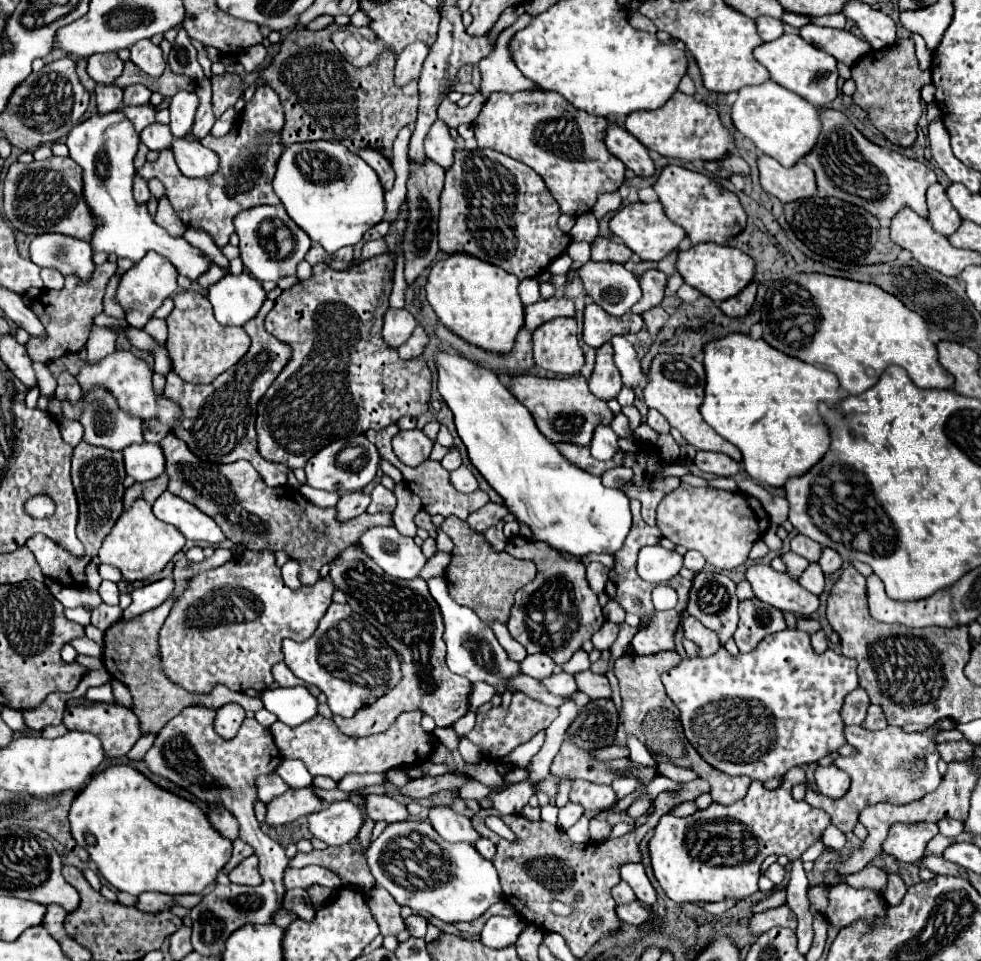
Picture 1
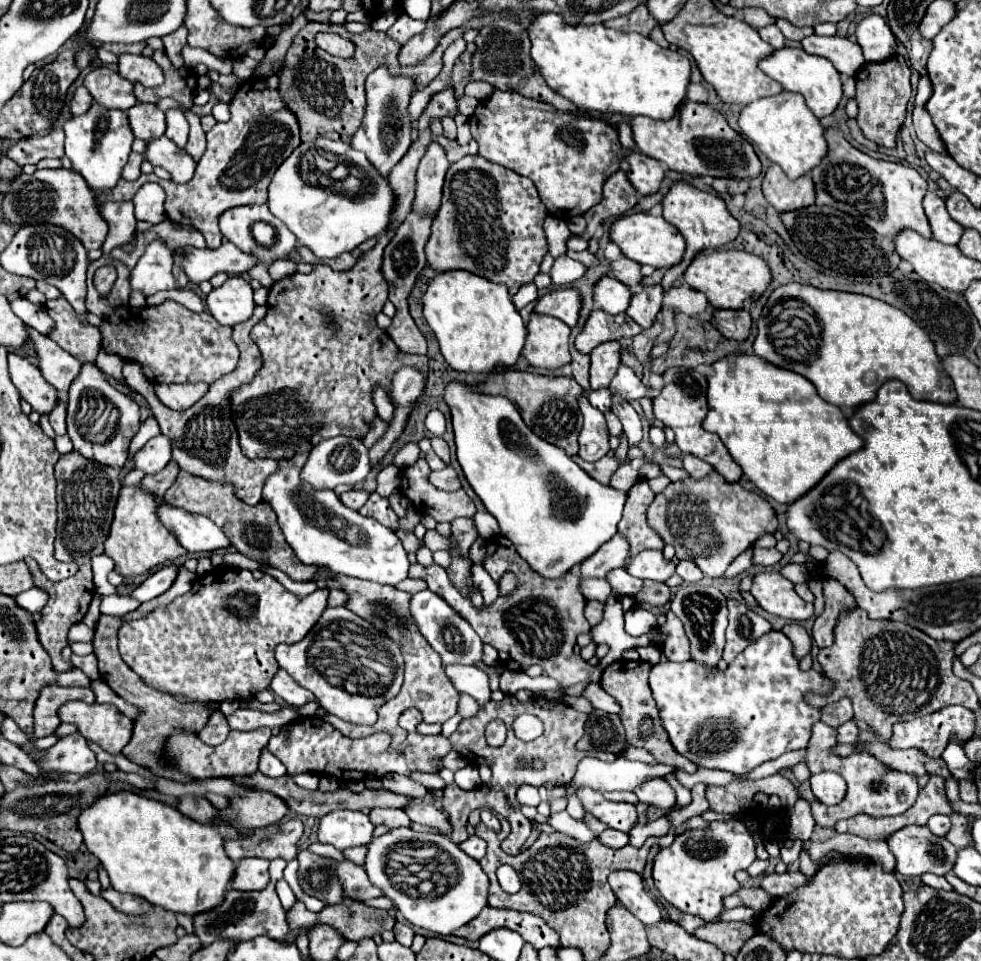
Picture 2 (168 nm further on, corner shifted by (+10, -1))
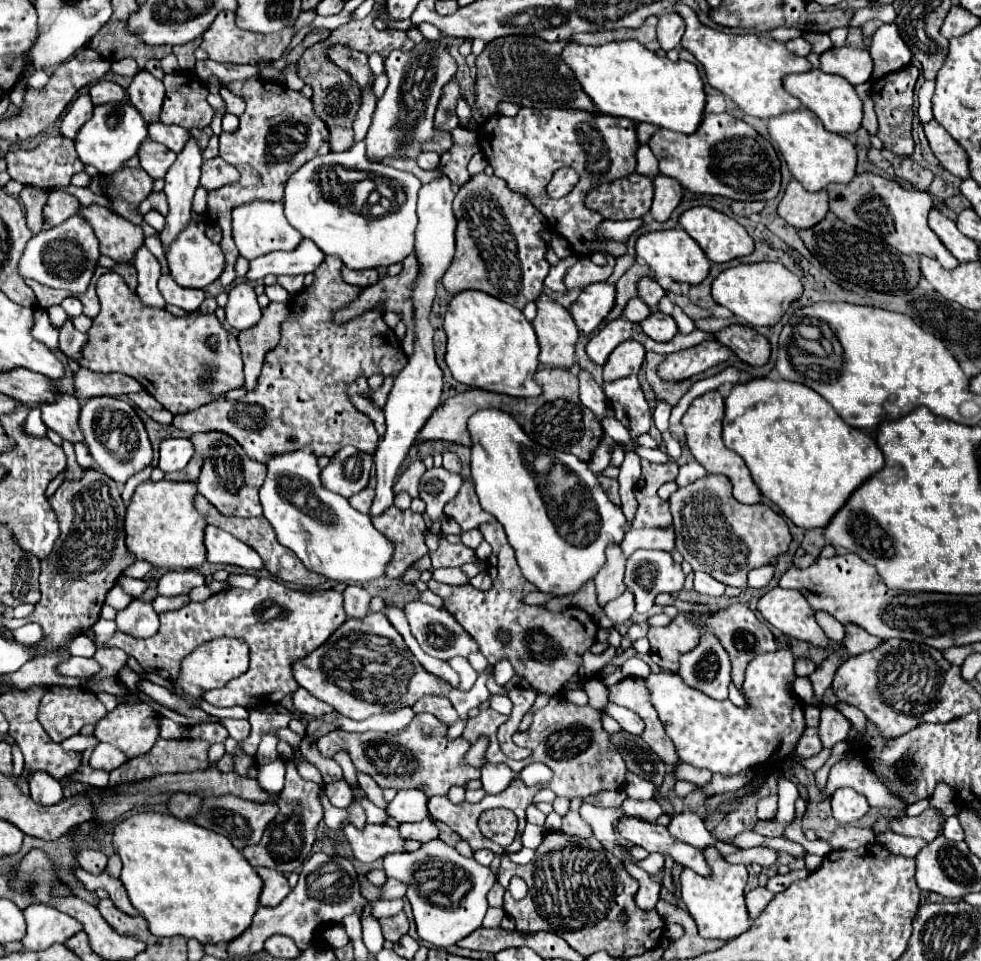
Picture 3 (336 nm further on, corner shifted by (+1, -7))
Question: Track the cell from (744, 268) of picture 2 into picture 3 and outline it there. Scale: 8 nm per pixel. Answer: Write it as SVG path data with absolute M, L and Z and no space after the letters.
M740 263L722 271L714 279L712 297L718 305L728 307L738 319L744 319L750 327L772 327L786 315L788 307L802 297L802 283L780 263Z

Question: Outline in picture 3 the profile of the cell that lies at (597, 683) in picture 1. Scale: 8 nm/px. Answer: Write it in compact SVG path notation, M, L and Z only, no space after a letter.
M608 703L606 713L608 713L610 717L614 717L624 731L628 731L628 733L632 733L632 735L642 735L644 721L642 721L636 713L632 713L630 709L620 707L620 705L614 705L614 703Z

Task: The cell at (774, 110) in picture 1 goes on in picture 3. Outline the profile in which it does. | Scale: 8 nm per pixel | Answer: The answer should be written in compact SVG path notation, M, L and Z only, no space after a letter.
M798 109L794 113L784 113L778 117L768 119L768 131L772 141L778 145L780 153L786 159L786 165L794 179L798 179L806 191L822 191L830 183L842 183L846 185L848 181L854 179L856 175L856 149L854 145L844 137L836 135L824 129L820 119L808 111L808 109Z

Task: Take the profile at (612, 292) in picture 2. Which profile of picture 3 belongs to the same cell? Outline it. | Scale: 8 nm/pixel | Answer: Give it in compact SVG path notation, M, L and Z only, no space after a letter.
M634 297L634 299L626 305L626 309L624 309L624 317L630 319L632 323L644 321L650 313L652 313L652 309L650 309L642 299L638 299L638 297Z

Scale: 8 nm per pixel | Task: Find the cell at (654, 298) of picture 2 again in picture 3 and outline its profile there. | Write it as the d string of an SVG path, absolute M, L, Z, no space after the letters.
M652 313L648 319L644 319L640 323L640 327L648 337L652 337L658 343L666 343L678 333L674 319L668 315L662 315L662 313Z

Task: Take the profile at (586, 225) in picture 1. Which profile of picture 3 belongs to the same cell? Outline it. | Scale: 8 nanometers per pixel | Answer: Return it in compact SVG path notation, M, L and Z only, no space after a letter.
M628 219L628 221L606 221L602 225L602 233L610 239L628 239L634 231L638 231L644 225L644 219Z

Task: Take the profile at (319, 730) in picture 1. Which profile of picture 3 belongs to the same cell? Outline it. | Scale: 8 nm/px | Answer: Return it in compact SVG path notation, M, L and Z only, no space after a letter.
M418 713L412 723L398 733L346 733L332 731L318 739L318 749L324 757L332 757L336 751L348 751L352 763L358 771L370 775L380 789L420 789L428 787L432 791L424 791L428 797L448 795L450 787L466 787L468 781L480 779L480 769L462 767L460 761L464 753L470 749L470 743L464 737L448 739L448 727L438 721L438 717L430 713Z

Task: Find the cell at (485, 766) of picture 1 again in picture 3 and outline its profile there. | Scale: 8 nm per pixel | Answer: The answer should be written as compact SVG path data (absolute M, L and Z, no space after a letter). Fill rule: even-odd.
M372 613L366 619L348 619L324 645L294 665L294 679L316 699L322 699L340 715L354 721L364 721L398 707L410 707L424 695L448 697L458 715L468 719L468 711L490 697L490 691L486 689L486 671L480 673L470 691L452 689L444 685L442 679L428 673L410 653L402 635L392 627L384 613ZM392 691L402 691L402 699L394 701Z

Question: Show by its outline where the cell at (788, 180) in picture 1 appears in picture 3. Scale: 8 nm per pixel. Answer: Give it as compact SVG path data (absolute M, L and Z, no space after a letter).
M796 179L786 187L778 205L778 215L794 229L810 229L818 225L828 213L828 193L808 193Z

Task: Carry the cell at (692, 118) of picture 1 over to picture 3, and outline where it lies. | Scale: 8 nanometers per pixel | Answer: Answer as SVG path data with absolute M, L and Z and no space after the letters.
M706 113L698 131L692 135L676 133L676 131L666 131L658 129L654 137L650 139L650 149L656 155L660 163L660 171L666 177L676 179L684 189L692 193L702 193L702 195L720 195L732 201L768 201L774 199L780 191L782 175L780 175L780 159L768 139L764 139L756 129L752 129L748 123L742 119L736 119L734 115L722 113Z

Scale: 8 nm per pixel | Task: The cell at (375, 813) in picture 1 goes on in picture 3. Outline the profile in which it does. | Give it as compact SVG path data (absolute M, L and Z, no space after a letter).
M426 817L420 823L402 823L398 827L398 831L400 831L400 835L404 839L416 839L420 843L438 839L438 835L440 835L440 829L438 829L438 825L436 825L436 821L432 817Z

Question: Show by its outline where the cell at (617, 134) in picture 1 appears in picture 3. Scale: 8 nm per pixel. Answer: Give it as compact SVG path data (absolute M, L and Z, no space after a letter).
M658 175L654 179L654 201L652 201L650 215L656 221L666 223L670 219L672 211L678 207L682 195L684 195L684 189L678 185L678 181Z

